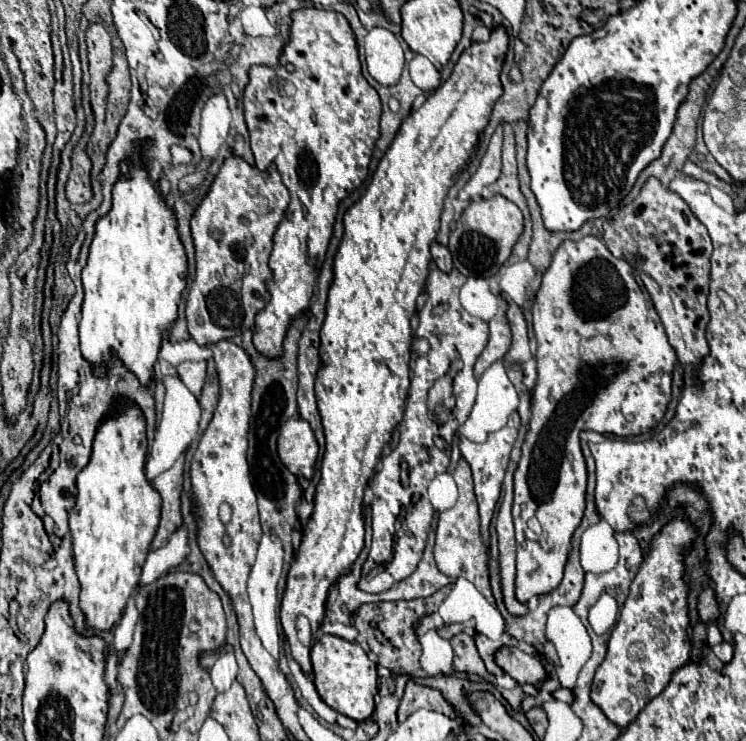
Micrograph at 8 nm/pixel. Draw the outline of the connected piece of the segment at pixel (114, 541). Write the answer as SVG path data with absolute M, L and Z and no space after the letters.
M122 404L120 412L104 420L96 432L92 458L88 466L78 474L78 494L76 506L70 512L70 532L72 532L72 556L80 582L80 610L90 628L110 632L120 620L130 596L134 594L144 560L148 556L150 544L156 536L162 500L160 494L146 480L146 424L140 408L136 404Z

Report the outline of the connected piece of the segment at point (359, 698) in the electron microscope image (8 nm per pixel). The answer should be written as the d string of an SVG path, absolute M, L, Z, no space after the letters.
M322 634L310 650L312 672L314 672L314 686L320 698L334 708L336 712L352 718L352 720L368 720L374 712L374 696L378 690L378 674L376 664L368 658L368 654L352 642L344 638Z

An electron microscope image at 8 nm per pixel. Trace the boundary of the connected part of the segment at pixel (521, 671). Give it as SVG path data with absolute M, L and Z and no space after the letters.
M502 648L496 654L496 664L508 672L518 684L540 684L546 680L546 670L540 658L522 652L520 648Z

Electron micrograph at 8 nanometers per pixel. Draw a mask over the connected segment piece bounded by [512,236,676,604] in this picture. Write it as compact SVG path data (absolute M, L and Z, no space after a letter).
M584 236L580 242L564 240L558 246L536 292L532 316L538 342L538 380L532 396L530 432L524 440L522 458L514 474L512 506L518 542L516 598L522 604L532 596L552 592L562 582L570 540L586 508L586 464L578 440L580 432L594 430L598 434L636 436L654 428L670 402L672 368L676 364L676 352L668 344L666 330L648 292L636 282L632 266L626 260L614 258L596 236Z

